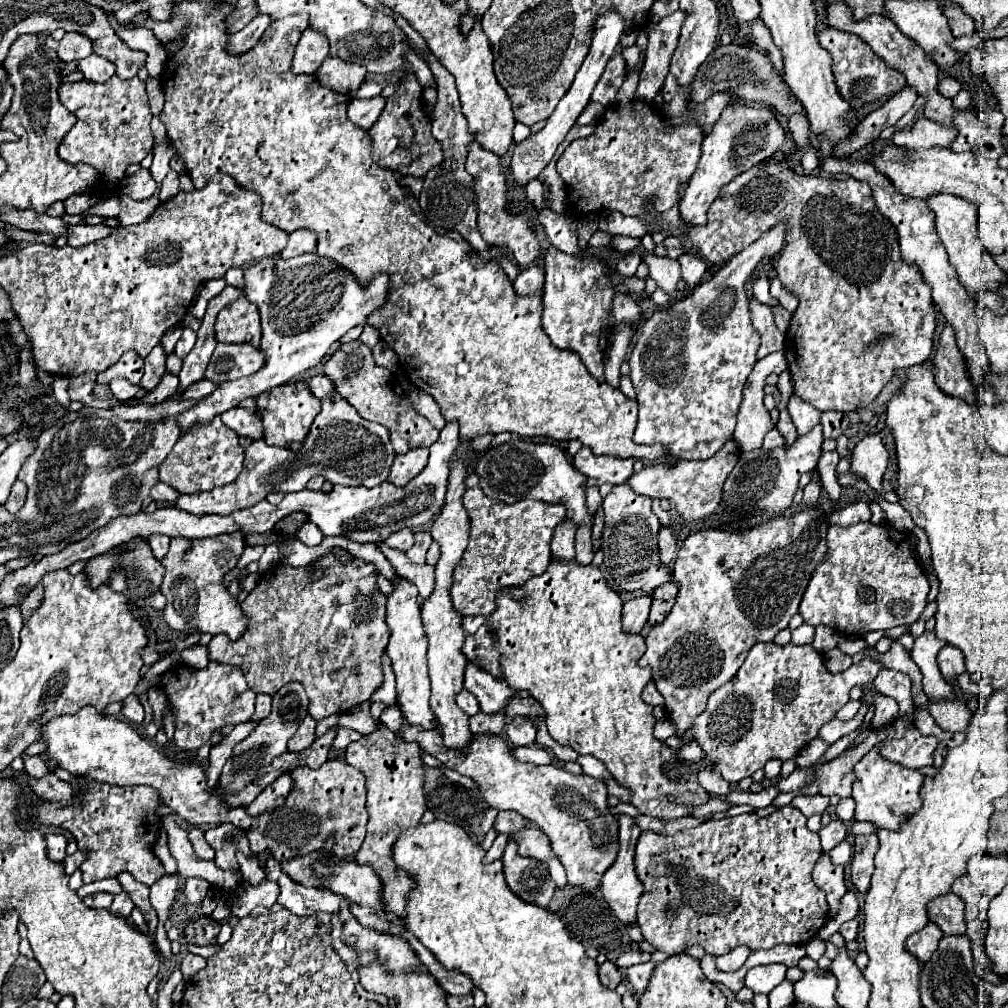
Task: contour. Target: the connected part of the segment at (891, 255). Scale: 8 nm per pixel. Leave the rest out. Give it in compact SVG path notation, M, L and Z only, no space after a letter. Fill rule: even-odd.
M773 160L773 164L757 164L733 178L727 188L723 188L721 196L711 204L705 226L685 224L685 220L679 218L679 202L663 214L653 212L651 206L653 200L647 200L645 212L655 214L655 222L659 224L661 232L679 238L687 236L693 242L693 250L711 264L725 264L733 254L741 252L767 228L781 220L789 220L793 216L795 220L805 220L807 252L795 252L795 278L781 280L781 284L789 294L799 298L799 306L793 312L789 330L785 334L785 356L793 380L793 394L813 408L821 412L851 412L857 408L867 408L893 378L895 370L919 364L929 358L935 332L931 288L923 282L917 266L913 268L901 258L895 228L877 212L871 188L865 182L855 178L835 180L805 176L797 174L787 164L781 164L781 160ZM879 334L889 334L891 338L867 350L867 344Z

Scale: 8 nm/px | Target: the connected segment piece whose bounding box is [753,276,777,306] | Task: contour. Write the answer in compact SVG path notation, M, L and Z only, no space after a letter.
M761 276L761 278L755 280L755 284L753 284L753 296L757 300L769 304L769 306L775 306L777 304L777 300L771 298L771 294L769 294L769 278L767 276Z

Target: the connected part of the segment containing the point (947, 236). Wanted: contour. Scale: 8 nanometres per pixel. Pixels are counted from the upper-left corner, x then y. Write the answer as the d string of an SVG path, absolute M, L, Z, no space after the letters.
M937 194L931 198L925 198L925 204L935 214L935 230L949 254L949 262L957 270L961 284L969 292L985 292L985 290L997 290L999 284L1007 282L1007 274L997 268L995 260L989 256L989 250L981 244L981 236L977 236L977 210L971 202L961 200L953 194Z

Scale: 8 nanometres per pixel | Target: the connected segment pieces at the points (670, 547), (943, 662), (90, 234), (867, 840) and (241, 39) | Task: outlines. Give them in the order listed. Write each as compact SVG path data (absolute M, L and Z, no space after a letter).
M663 526L659 530L659 560L663 564L669 564L677 558L677 546L675 546L675 538L673 538L673 532Z
M945 646L939 656L937 656L937 662L939 662L939 668L941 668L941 674L947 682L953 682L957 680L959 674L965 672L965 656L961 652L957 652L955 646Z
M97 224L97 226L69 226L67 230L67 244L69 246L85 246L85 244L93 244L95 240L101 240L105 236L117 234L121 230L121 226L105 226L105 224Z
M859 834L853 844L853 862L851 862L851 880L859 892L869 890L873 874L873 856L879 848L877 834Z
M259 14L243 30L239 30L237 34L233 34L233 38L229 40L229 52L237 54L237 52L247 52L249 48L253 48L257 44L257 40L261 38L261 34L269 28L271 22L273 22L271 16Z

